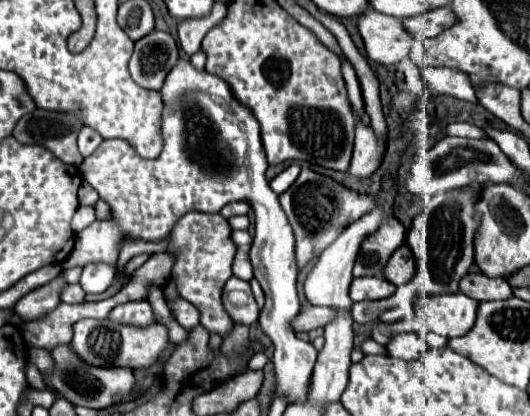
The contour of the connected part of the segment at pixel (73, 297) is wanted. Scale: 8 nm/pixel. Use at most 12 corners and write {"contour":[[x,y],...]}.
{"contour":[[69,284],[61,300],[85,302],[85,292],[79,284]]}

